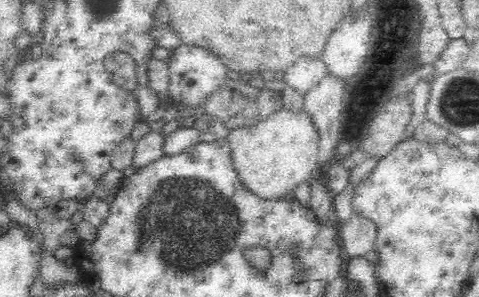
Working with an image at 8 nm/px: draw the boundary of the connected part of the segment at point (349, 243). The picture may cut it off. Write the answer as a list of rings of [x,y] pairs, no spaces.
[[[352,213],[348,219],[338,224],[340,236],[346,253],[350,256],[362,256],[366,249],[374,247],[377,241],[376,223],[363,215]]]

